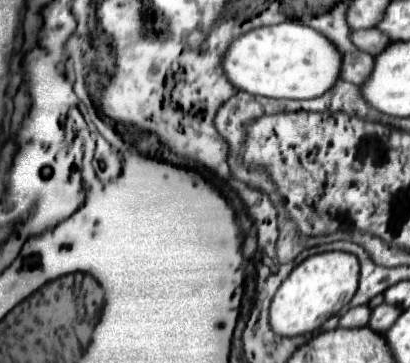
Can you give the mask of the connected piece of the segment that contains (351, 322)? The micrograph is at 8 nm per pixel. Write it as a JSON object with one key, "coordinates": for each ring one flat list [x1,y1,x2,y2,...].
{"coordinates":[[367,305,353,307,353,309,349,309,345,315,341,315,339,327,345,327,345,329,351,329,351,327,365,327,365,325,369,323,369,313,371,313,371,309,369,309]]}

